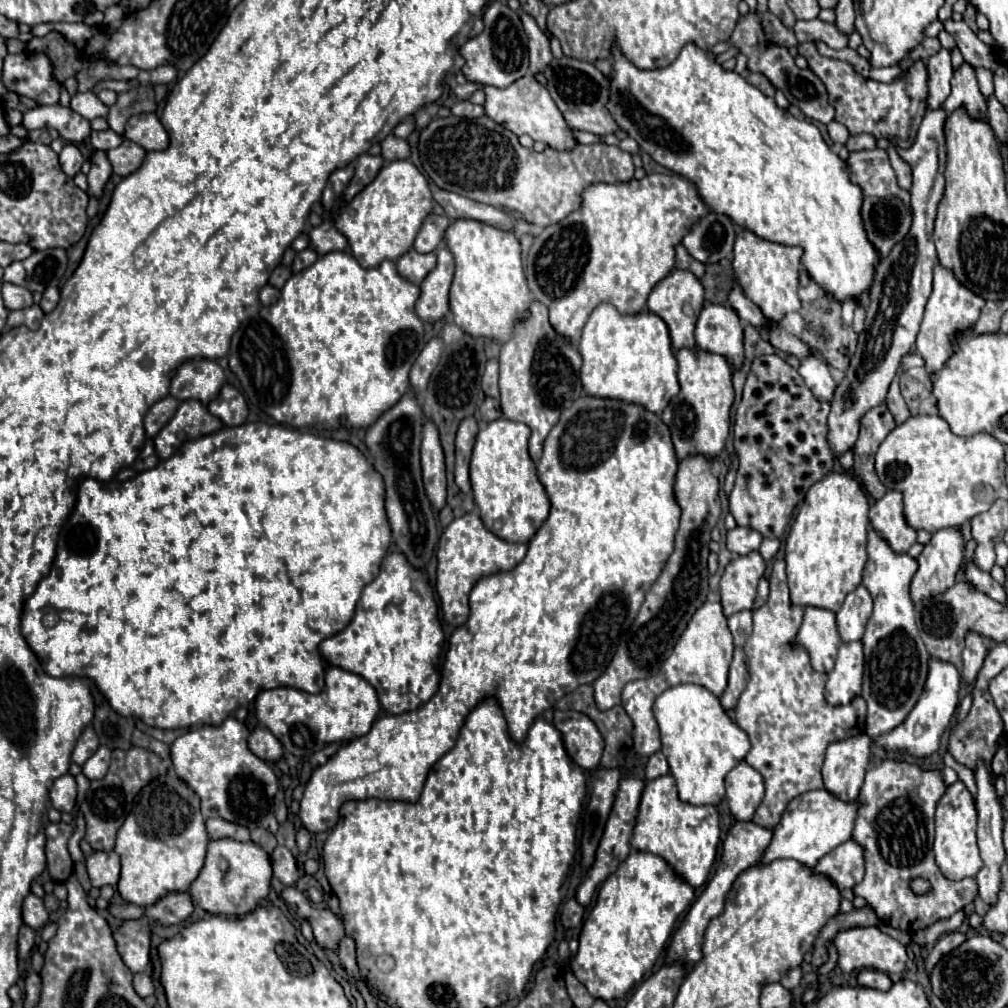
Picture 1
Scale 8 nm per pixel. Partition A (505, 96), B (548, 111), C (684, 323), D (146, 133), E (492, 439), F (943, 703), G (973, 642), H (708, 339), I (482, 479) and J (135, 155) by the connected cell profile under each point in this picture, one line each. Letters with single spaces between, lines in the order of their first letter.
A B
C
D
E I
F
G
H
J

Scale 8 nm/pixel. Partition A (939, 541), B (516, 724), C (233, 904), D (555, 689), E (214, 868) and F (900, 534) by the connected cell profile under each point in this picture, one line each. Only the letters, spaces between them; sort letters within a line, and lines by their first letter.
A
B D
C E
F

